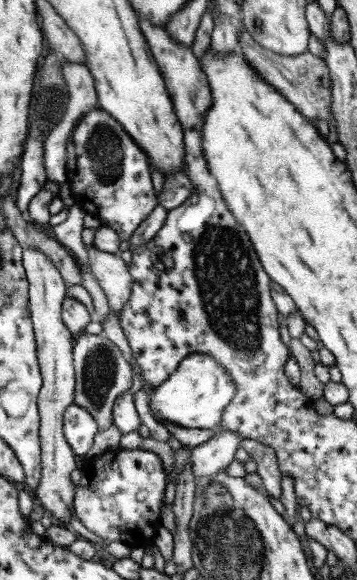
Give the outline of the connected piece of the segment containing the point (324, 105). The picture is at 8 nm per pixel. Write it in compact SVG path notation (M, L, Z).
M246 28L241 33L239 42L239 53L245 55L245 60L257 70L257 74L285 95L289 102L292 102L301 113L305 114L305 117L310 117L314 121L323 119L326 122L331 119L331 82L327 65L323 59L311 53L303 53L295 57L279 55L257 43Z

